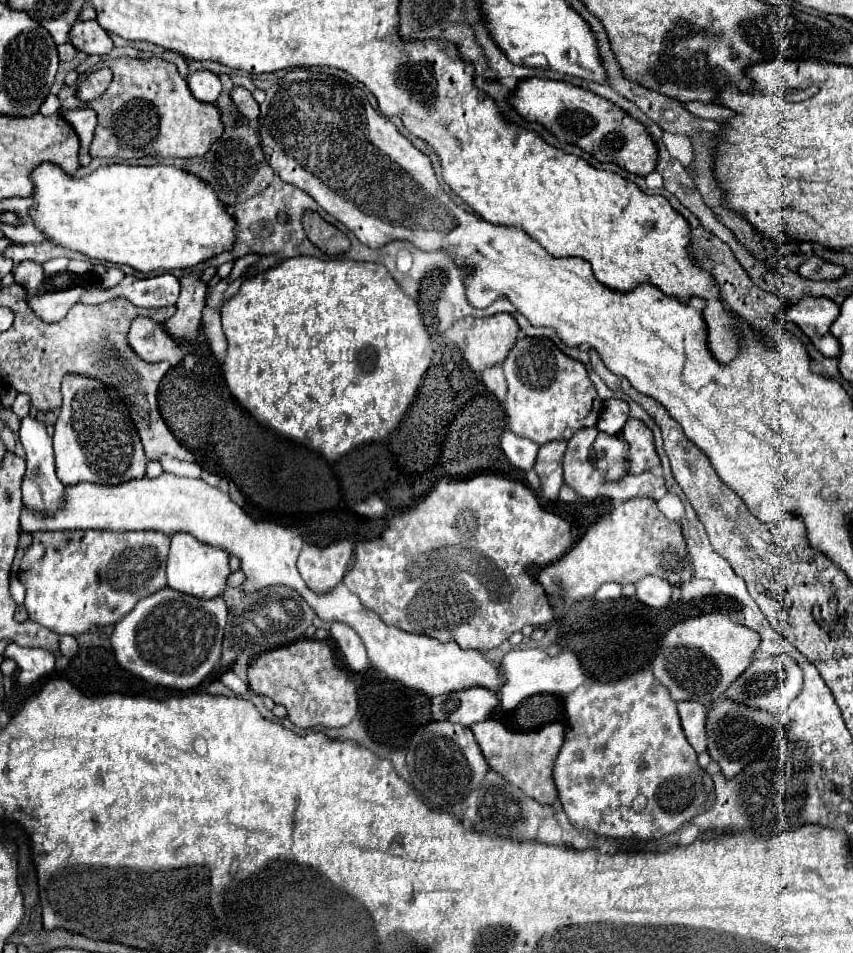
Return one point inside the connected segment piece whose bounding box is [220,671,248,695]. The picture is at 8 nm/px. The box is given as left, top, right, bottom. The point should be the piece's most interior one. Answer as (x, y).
(229, 678)

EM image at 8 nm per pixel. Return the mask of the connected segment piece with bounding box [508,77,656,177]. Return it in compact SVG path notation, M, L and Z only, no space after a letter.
M528 77L508 95L508 103L526 121L542 123L560 141L572 143L600 161L616 163L640 177L646 177L656 167L656 145L652 137L648 137L648 131L638 125L638 121L632 121L632 117L628 117L618 105L594 95L592 91L566 81Z

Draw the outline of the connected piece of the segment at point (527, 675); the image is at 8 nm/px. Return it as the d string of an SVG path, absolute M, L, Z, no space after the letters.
M514 649L502 659L500 669L506 677L506 683L500 689L500 705L506 711L512 711L520 701L524 701L532 695L538 695L538 693L570 695L586 679L578 657L570 649L560 649L560 653L556 657L550 657L542 649Z

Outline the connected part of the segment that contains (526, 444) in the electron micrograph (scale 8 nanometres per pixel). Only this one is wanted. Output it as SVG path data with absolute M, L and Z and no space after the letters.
M506 429L500 437L500 449L504 451L506 459L514 467L518 467L522 471L530 471L534 467L534 461L538 455L538 445L528 441L526 437L518 437L516 433Z

